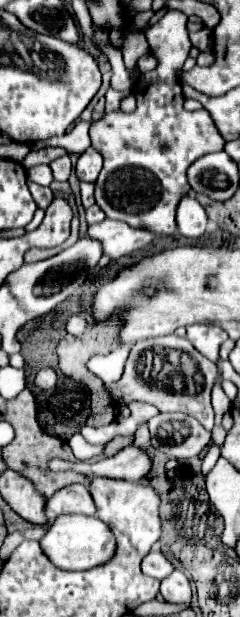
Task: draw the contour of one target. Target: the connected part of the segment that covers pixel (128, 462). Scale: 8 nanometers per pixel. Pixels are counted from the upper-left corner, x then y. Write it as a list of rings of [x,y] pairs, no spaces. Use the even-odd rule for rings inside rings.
[[[126,446],[112,458],[104,458],[98,462],[62,462],[52,460],[50,466],[54,470],[70,470],[82,472],[86,476],[108,476],[108,478],[122,478],[122,480],[142,480],[152,470],[152,460],[146,452],[146,446]]]

